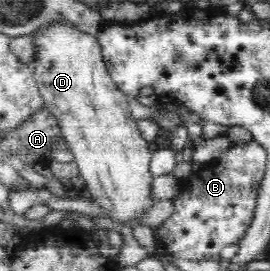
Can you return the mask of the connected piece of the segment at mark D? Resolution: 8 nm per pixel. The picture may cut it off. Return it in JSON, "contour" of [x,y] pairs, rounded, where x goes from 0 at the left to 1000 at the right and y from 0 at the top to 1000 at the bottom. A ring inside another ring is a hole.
{"contour":[[[196,89],[107,129],[130,144],[137,173],[119,280],[141,306],[167,391],[211,435],[241,539],[270,568],[270,590],[285,601],[293,642],[307,649],[333,723],[389,775],[389,797],[411,797],[419,812],[485,834],[515,827],[515,797],[530,797],[530,782],[544,782],[578,749],[559,727],[570,653],[556,631],[563,557],[552,554],[552,528],[522,506],[504,446],[485,439],[478,358],[437,328],[396,266],[356,137],[285,111],[267,89]]]}

